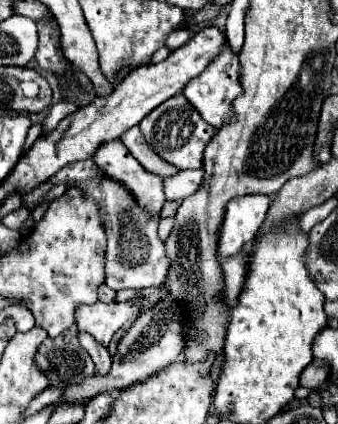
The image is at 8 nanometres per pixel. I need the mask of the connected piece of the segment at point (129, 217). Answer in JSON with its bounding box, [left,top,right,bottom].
[25,161,169,291]

